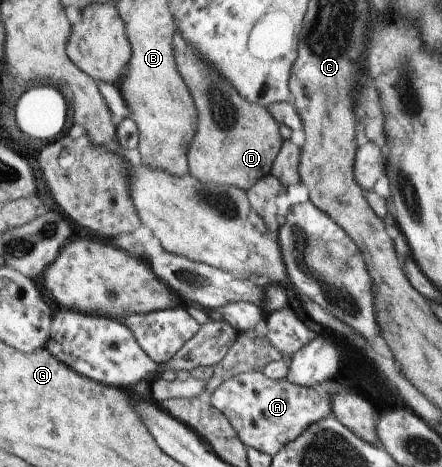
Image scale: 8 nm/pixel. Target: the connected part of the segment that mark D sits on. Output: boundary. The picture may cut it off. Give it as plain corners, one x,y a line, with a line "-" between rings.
175,32
174,57
176,57
178,71
188,87
188,91
194,99
196,111
198,111
196,133
188,145
189,173
200,183
218,183
218,185
230,185
230,187
248,191
260,179
271,174
274,159
284,143
280,133
280,124
268,113
267,108
242,99
238,95
238,91
228,83
228,79
224,75
220,75
216,67
212,67
210,63
204,63
202,57
198,55
198,51
190,43
186,43
178,32

